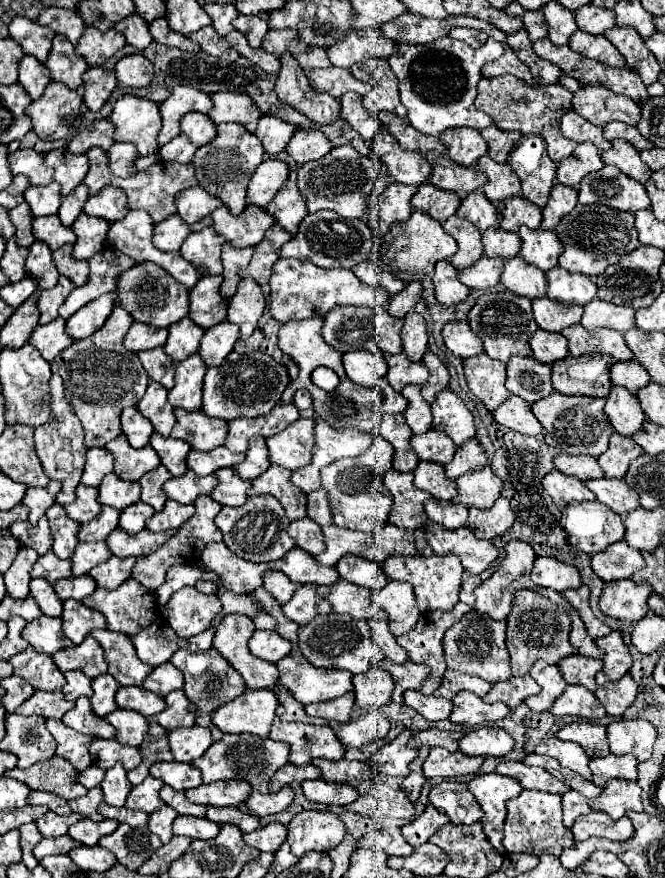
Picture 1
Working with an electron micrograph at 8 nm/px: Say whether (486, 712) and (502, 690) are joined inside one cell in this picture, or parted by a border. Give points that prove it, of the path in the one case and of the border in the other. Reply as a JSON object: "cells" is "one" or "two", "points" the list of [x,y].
{"cells":"two","points":[[482,698],[482,700],[486,701],[487,703],[504,703],[505,705],[509,705],[511,709]]}

